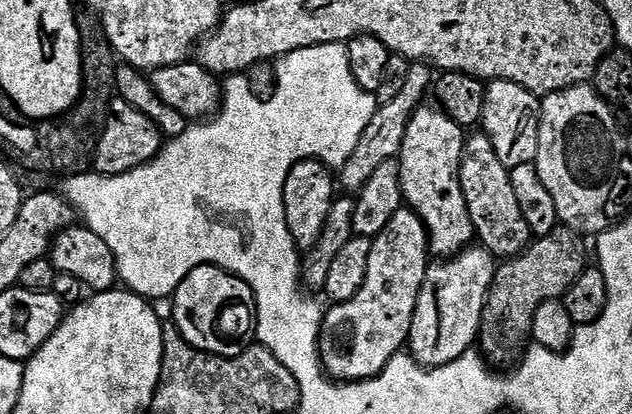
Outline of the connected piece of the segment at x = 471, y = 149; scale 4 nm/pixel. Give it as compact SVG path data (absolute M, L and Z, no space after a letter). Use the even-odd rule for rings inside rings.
M484 132L473 133L466 137L465 153L461 159L461 187L473 229L479 242L481 238L480 245L494 258L512 258L521 253L530 241L527 220L523 218L523 212L519 212L519 200L515 200L515 192L511 189L510 167L505 166L499 156L495 156L491 140Z

